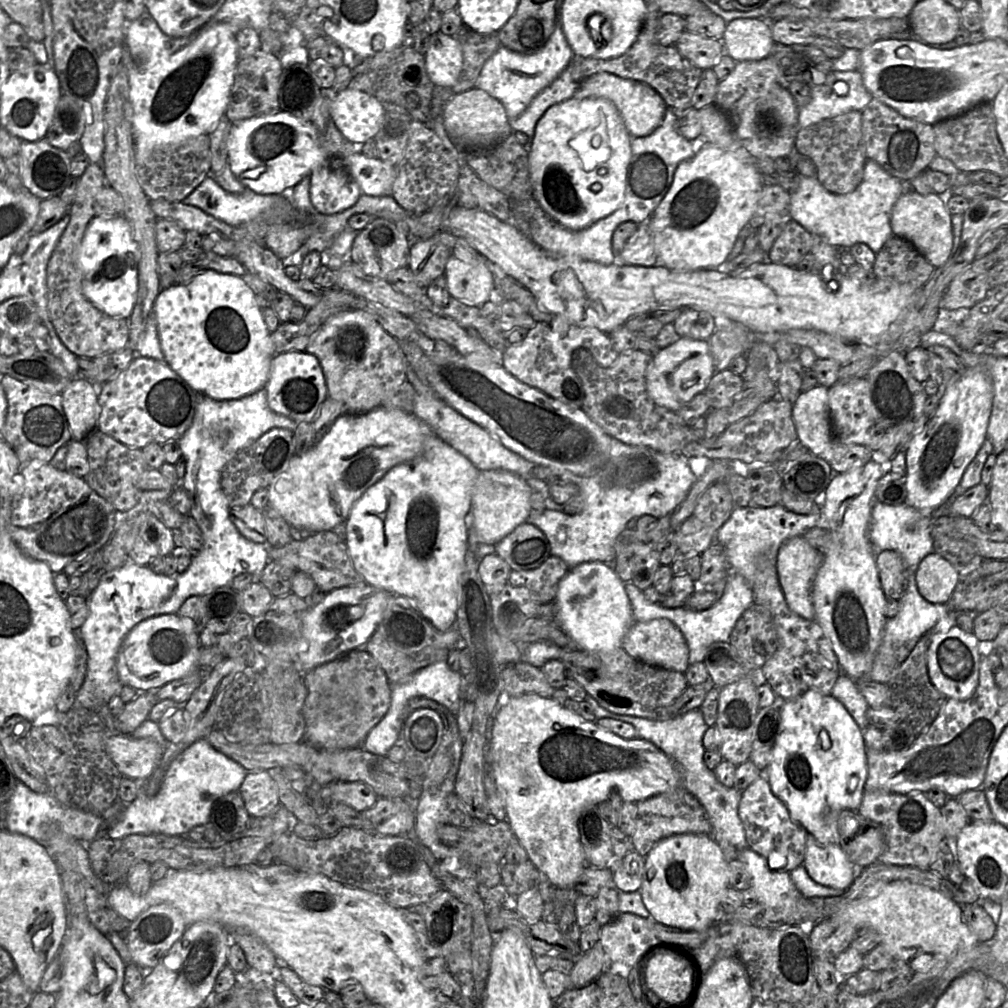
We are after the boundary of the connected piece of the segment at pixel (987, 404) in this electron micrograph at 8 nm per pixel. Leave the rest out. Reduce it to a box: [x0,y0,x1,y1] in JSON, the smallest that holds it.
[906,367,993,513]

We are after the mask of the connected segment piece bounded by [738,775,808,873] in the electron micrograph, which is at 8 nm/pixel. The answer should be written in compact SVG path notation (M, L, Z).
M764 775L742 792L738 813L749 847L766 860L770 870L789 873L803 864L808 832L791 818L787 807L774 795Z

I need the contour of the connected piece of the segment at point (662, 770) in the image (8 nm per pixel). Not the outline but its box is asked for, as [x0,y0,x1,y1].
[486,696,681,891]

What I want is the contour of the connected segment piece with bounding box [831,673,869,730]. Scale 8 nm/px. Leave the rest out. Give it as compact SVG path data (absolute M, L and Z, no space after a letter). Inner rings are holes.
M841 673L831 695L845 706L861 730L867 727L866 712L869 706L853 679Z

